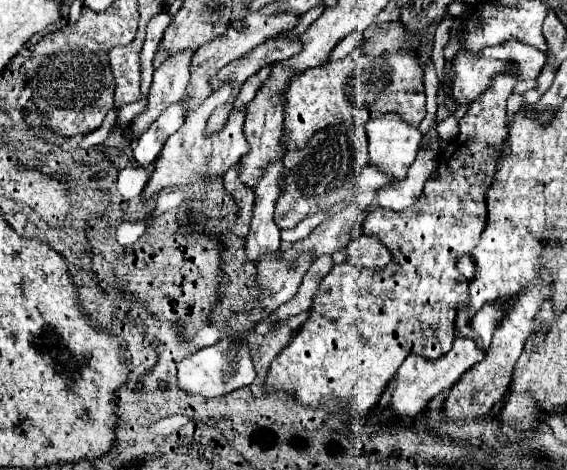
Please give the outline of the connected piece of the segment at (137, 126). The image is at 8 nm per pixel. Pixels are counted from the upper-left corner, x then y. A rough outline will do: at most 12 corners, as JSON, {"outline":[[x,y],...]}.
{"outline":[[197,48],[169,56],[155,70],[147,110],[131,122],[139,136],[183,96]]}

